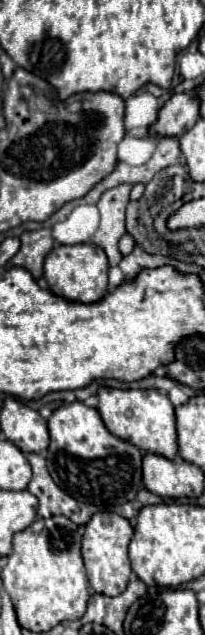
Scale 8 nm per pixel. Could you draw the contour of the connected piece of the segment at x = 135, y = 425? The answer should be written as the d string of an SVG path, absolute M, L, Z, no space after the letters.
M100 387L98 389L98 413L106 425L106 429L124 439L134 443L136 447L164 455L168 459L174 459L178 453L176 445L176 417L174 417L174 405L170 399L156 391L156 389L112 389L112 387Z

